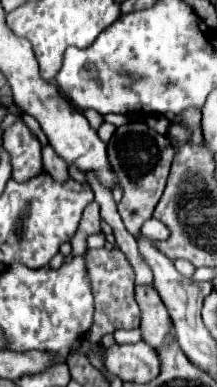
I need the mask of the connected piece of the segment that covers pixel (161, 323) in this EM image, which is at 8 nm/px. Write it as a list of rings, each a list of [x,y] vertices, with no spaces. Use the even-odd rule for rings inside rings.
[[[136,285],[134,293],[142,311],[142,339],[156,349],[166,341],[170,329],[168,309],[162,305],[162,299],[152,285]]]

